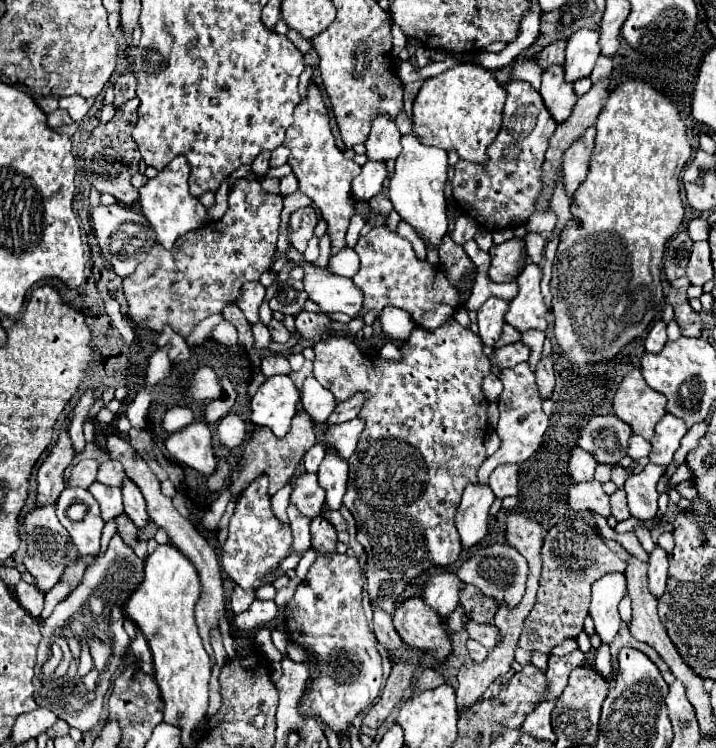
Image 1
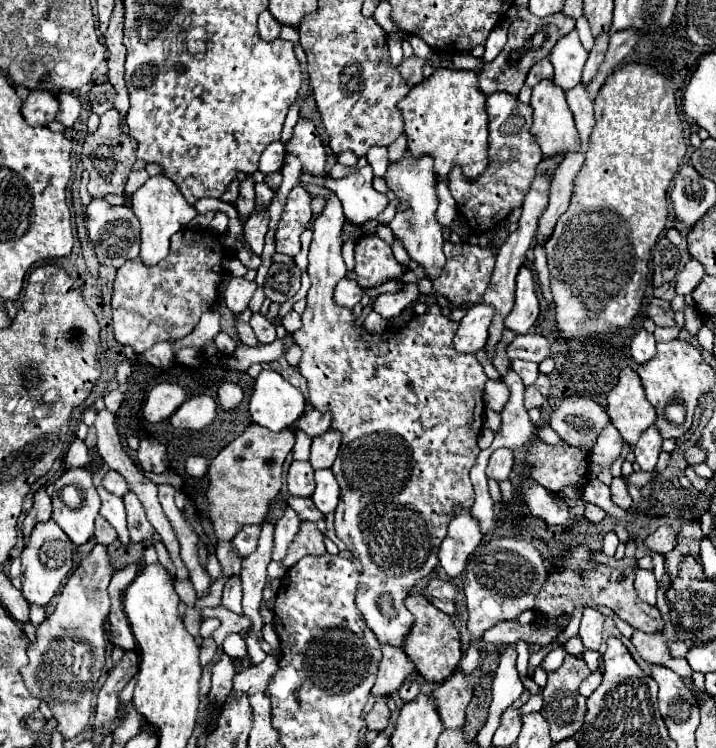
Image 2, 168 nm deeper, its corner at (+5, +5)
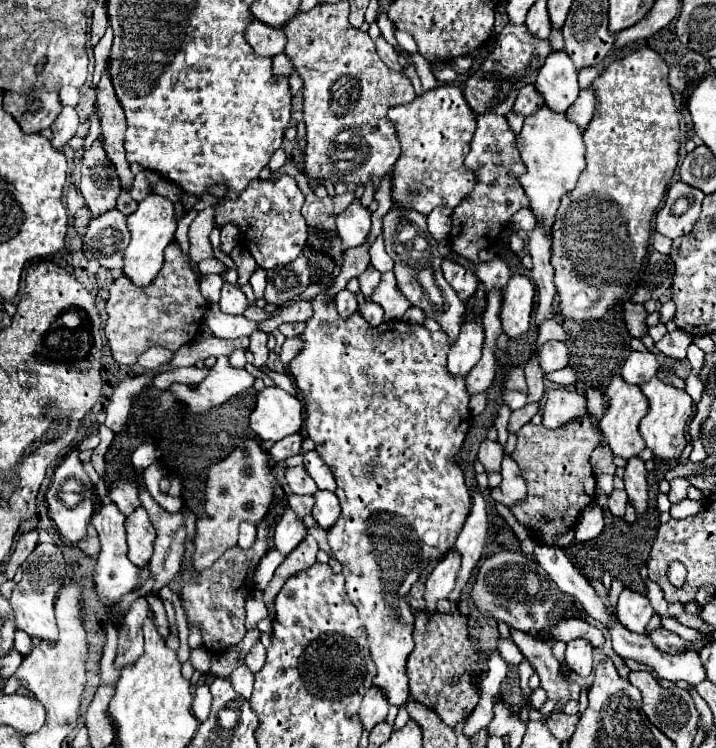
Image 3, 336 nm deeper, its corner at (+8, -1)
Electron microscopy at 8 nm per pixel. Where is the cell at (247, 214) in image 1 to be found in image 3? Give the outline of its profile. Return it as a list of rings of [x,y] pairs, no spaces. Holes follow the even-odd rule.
[[[177,241],[169,243],[165,249],[165,263],[151,285],[135,287],[125,275],[121,275],[109,289],[105,335],[113,359],[123,365],[133,365],[141,353],[155,345],[175,353],[181,345],[195,339],[205,309],[207,301],[199,291],[199,275],[193,271],[189,257],[181,251],[181,245]]]

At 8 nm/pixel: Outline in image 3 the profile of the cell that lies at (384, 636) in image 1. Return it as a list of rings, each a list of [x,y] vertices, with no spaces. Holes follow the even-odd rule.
[[[371,687],[371,689],[365,693],[365,697],[363,697],[363,701],[361,701],[361,707],[359,707],[359,717],[361,717],[361,721],[363,721],[363,727],[365,727],[367,731],[371,731],[373,725],[385,721],[389,707],[391,707],[391,705],[389,705],[389,701],[387,701],[385,691],[379,689],[379,687]]]

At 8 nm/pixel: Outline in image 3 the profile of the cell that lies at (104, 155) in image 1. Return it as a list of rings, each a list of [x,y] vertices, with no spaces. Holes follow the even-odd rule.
[[[101,137],[95,139],[93,145],[83,153],[79,189],[95,217],[115,207],[115,199],[121,193],[121,181],[115,165],[109,161],[103,149]]]

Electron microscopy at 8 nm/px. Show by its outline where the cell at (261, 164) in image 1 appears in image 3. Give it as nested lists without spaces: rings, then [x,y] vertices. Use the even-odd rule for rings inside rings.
[[[225,223],[221,227],[221,251],[231,253],[231,249],[237,245],[237,239],[239,239],[237,223]]]

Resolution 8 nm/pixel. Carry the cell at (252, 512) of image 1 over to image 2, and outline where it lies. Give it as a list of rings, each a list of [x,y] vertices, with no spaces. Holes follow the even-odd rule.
[[[244,525],[232,539],[232,545],[238,549],[240,557],[248,557],[250,553],[256,551],[258,537],[260,537],[260,525]]]

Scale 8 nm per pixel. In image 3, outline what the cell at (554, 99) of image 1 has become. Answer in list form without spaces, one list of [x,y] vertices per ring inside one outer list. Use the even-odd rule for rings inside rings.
[[[543,105],[541,111],[525,117],[525,125],[517,135],[517,147],[523,163],[527,165],[527,173],[521,175],[519,181],[527,191],[531,209],[537,219],[551,227],[561,197],[575,187],[577,177],[585,167],[585,145],[581,141],[581,131],[573,121],[565,117],[565,113],[553,113]]]

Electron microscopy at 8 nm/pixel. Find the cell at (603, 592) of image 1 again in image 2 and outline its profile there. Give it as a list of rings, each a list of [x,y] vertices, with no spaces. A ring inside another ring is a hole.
[[[586,607],[580,623],[580,631],[578,631],[584,649],[598,651],[602,643],[602,625],[604,625],[604,615],[592,607]]]

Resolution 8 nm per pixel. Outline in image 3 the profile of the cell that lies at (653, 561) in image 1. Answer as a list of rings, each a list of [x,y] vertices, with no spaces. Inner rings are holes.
[[[629,587],[621,591],[617,601],[617,617],[625,627],[629,627],[631,631],[643,633],[651,615],[653,615],[653,607],[645,595]]]

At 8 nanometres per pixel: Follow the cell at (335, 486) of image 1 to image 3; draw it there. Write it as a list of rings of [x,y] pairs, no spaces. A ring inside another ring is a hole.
[[[317,491],[313,497],[315,497],[313,517],[323,529],[329,529],[337,521],[337,515],[341,513],[339,499],[333,491]]]

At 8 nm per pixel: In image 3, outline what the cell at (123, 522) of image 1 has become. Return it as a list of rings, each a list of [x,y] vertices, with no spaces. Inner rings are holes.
[[[93,525],[87,527],[87,535],[85,535],[85,539],[81,539],[81,543],[77,543],[77,547],[79,547],[83,553],[91,555],[91,557],[97,557],[97,555],[99,555],[99,551],[101,551],[101,543],[99,543],[99,537],[97,537],[97,531],[95,531]]]

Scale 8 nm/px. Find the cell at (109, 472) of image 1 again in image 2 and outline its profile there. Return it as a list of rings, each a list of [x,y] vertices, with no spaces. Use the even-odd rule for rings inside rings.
[[[108,471],[108,473],[106,473],[106,477],[104,477],[104,487],[106,487],[108,491],[112,491],[114,495],[118,495],[118,497],[122,497],[122,495],[128,493],[128,485],[126,485],[124,477],[120,477],[120,473],[116,473],[116,471]]]

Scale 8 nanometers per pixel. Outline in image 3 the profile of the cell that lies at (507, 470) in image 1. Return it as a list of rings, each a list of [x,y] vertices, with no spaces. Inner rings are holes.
[[[483,441],[479,447],[479,461],[487,473],[499,473],[503,459],[503,447],[497,441]]]

